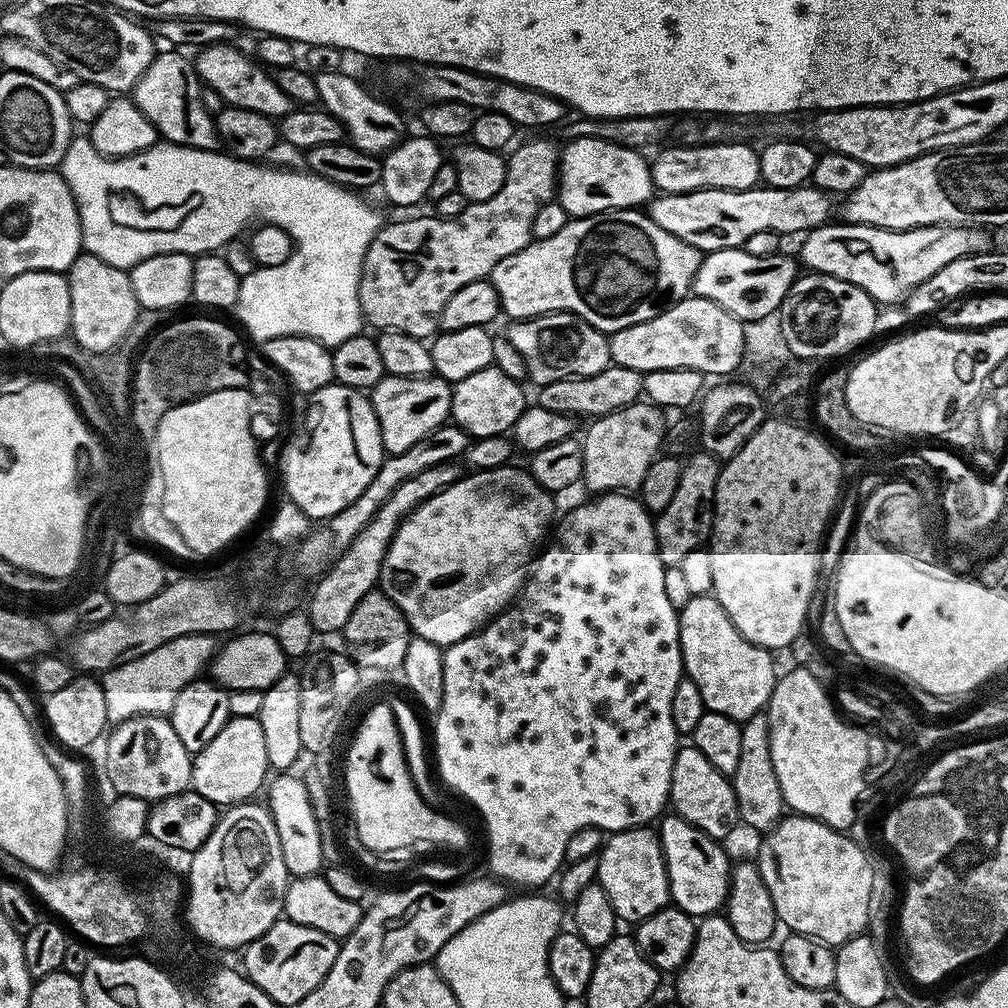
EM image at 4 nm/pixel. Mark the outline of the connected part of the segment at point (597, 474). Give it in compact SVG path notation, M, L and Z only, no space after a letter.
M637 402L626 406L622 410L614 410L605 416L597 416L591 421L588 433L582 436L584 445L584 475L583 487L588 487L592 494L618 492L621 490L639 489L642 478L646 478L646 470L661 455L662 445L666 435L665 413L654 404Z

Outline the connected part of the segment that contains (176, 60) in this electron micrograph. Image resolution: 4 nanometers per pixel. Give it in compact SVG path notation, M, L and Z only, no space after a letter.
M180 50L161 51L150 62L146 74L138 78L134 89L134 99L138 110L150 118L157 133L167 143L184 144L207 152L221 147L220 135L216 133L216 121L202 106L200 77L196 75L193 61L183 56Z

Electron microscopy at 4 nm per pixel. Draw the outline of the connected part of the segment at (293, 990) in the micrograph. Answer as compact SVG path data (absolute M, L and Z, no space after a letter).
M281 918L274 922L274 926L270 926L270 930L266 930L266 934L243 949L242 972L279 1006L294 1006L302 1002L310 990L317 988L326 974L330 974L330 966L334 966L338 958L340 945L341 941L337 937L322 930Z

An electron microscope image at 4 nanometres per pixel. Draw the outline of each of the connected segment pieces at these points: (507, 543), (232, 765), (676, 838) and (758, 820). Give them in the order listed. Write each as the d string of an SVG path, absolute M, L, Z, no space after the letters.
M505 466L502 468L476 470L468 474L472 476L465 475L459 480L455 480L449 488L434 494L429 500L419 504L398 526L398 530L390 542L390 550L386 550L386 558L382 562L379 587L388 596L390 602L405 616L406 622L415 635L441 646L464 640L466 637L471 636L472 633L480 631L489 620L496 619L519 597L526 579L526 569L535 561L542 545L545 543L546 537L549 535L550 529L553 527L553 497L527 471L519 472L518 469L512 467Z
M233 716L226 722L226 726L222 726L222 730L218 730L217 736L192 757L191 787L202 798L217 806L251 801L255 797L252 795L260 787L260 791L265 787L268 775L270 769L266 758L266 737L262 735L262 722L254 716Z
M668 815L659 821L661 824L660 828L658 827L658 835L660 849L664 852L664 865L668 867L671 903L693 918L708 916L719 908L721 911L728 899L730 859L728 860L727 854L720 849L721 845L712 837L683 820L681 816Z
M757 714L742 724L742 750L738 757L738 770L731 776L732 789L738 802L740 820L748 823L759 834L767 834L780 823L786 812L784 795L774 774L770 754L770 726L767 715Z

